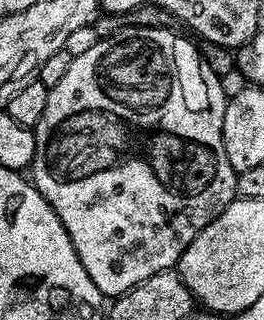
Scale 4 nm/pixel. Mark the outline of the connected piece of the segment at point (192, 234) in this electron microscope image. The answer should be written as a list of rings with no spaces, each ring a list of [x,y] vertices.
[[[145,23],[143,25],[130,25],[127,29],[119,29],[113,37],[99,38],[94,43],[94,47],[90,47],[90,51],[82,51],[82,55],[72,58],[70,68],[67,69],[66,75],[62,75],[62,79],[58,79],[58,83],[54,88],[48,90],[46,111],[42,111],[42,119],[38,119],[38,123],[34,127],[36,150],[34,151],[34,159],[30,166],[30,180],[32,184],[36,186],[36,190],[48,200],[50,207],[54,207],[58,219],[62,219],[62,227],[66,227],[66,235],[70,235],[70,243],[74,243],[74,251],[78,251],[78,259],[82,259],[82,267],[86,267],[86,275],[90,275],[90,279],[94,279],[94,287],[98,287],[98,291],[103,293],[105,298],[115,299],[119,297],[121,293],[133,289],[138,283],[150,279],[150,275],[158,275],[162,271],[172,269],[173,266],[179,262],[180,256],[184,254],[186,247],[193,239],[195,239],[226,206],[236,200],[237,173],[230,167],[230,159],[226,159],[226,147],[222,139],[222,119],[224,118],[226,92],[224,93],[224,89],[220,85],[223,85],[221,78],[216,77],[214,71],[210,71],[210,67],[204,64],[204,59],[199,48],[195,49],[186,38],[179,37],[178,34],[171,33],[168,29],[155,29],[151,23]]]

